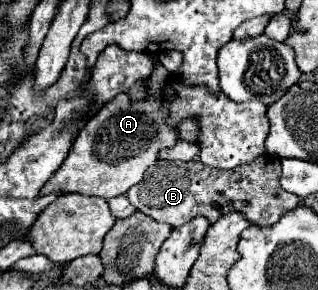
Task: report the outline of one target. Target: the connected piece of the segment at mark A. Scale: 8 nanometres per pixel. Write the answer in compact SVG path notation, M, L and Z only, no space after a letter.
M157 64L155 72L147 80L147 96L143 100L131 100L129 94L119 94L107 102L79 132L67 160L43 186L43 192L79 192L85 196L113 198L125 194L133 184L143 180L143 174L149 166L157 162L161 148L175 146L179 136L177 130L167 122L169 110L167 100L163 98L169 72Z

